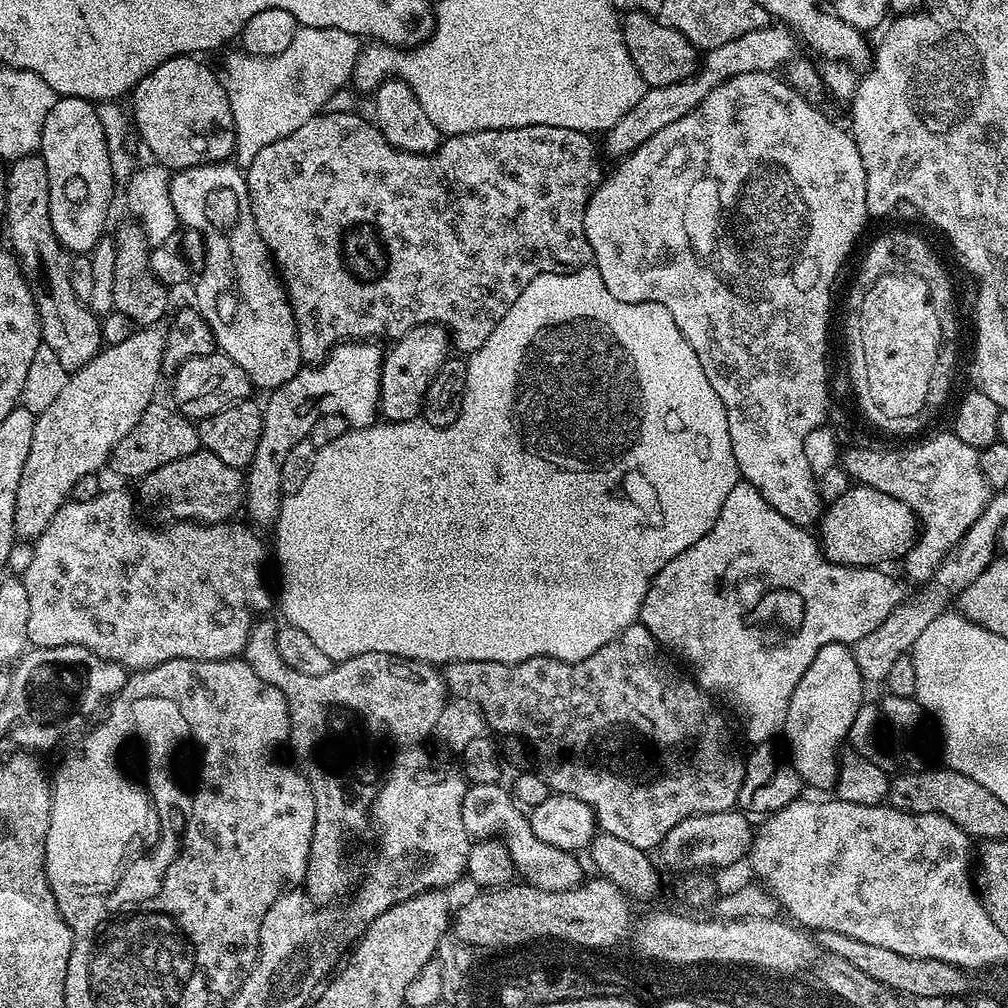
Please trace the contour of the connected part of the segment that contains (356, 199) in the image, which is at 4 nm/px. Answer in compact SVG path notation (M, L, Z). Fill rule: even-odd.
M325 111L325 112L324 112L324 113L323 113L323 114L319 114L319 115L317 115L317 116L314 116L314 117L312 117L312 118L310 118L310 120L309 120L309 121L306 121L306 122L304 122L304 123L303 123L303 124L302 124L302 126L299 126L299 127L298 127L298 130L296 130L296 131L295 131L295 132L293 132L293 133L292 133L292 134L287 134L287 135L286 135L286 136L285 136L285 137L284 137L284 138L279 138L279 139L278 139L278 140L277 140L277 141L276 141L276 142L271 142L271 143L270 143L270 145L268 145L268 146L265 146L265 147L263 147L263 148L262 148L262 150L258 150L258 154L256 154L256 155L255 155L255 157L254 157L254 160L253 160L253 161L252 161L252 163L250 163L250 165L249 165L249 166L248 166L248 168L247 168L247 169L246 169L246 179L247 179L247 181L248 181L248 197L249 197L249 198L250 198L250 202L251 202L251 203L252 203L252 213L253 213L253 214L254 214L254 222L255 222L255 223L256 223L256 225L257 225L257 226L258 226L258 234L262 234L262 242L266 242L266 246L267 246L267 247L268 247L268 252L269 252L269 253L270 253L270 255L271 255L271 256L272 256L272 259L273 259L273 261L274 261L274 263L275 263L275 265L276 265L276 267L277 267L277 269L278 269L278 271L279 271L279 274L280 274L280 278L281 278L281 281L282 281L282 283L283 283L283 285L284 285L284 290L285 290L285 292L287 292L287 293L288 293L288 301L289 301L289 302L290 302L290 306L291 306L291 307L292 307L292 313L293 313L293 314L294 314L294 322L295 322L295 323L296 323L296 333L297 333L297 334L298 334L298 346L299 346L299 347L300 347L300 358L301 358L301 361L304 361L304 362L307 362L307 363L308 363L308 364L309 364L309 365L314 365L314 364L319 364L319 363L320 363L320 361L321 361L321 360L323 360L323 359L324 359L324 357L325 357L325 356L327 356L327 355L328 355L328 353L329 353L329 352L331 352L331 351L332 351L332 349L333 349L333 348L335 348L335 347L336 347L336 345L337 345L337 344L343 344L343 343L345 343L345 342L351 342L351 341L353 341L353 340L363 340L363 341L365 341L365 342L368 342L368 341L371 341L371 340L372 340L372 339L373 339L373 338L380 338L380 337L376 337L376 336L389 336L389 338L390 338L390 339L389 339L389 341L392 341L392 342L395 342L395 341L397 341L397 340L399 340L399 339L400 339L400 337L401 337L401 336L404 336L404 335L405 335L405 334L406 334L406 333L407 333L407 332L409 332L409 331L410 331L410 330L414 330L414 326L418 326L418 325L419 325L419 324L442 324L442 325L444 325L444 327L445 327L445 328L447 328L447 329L448 329L448 331L449 331L449 333L450 333L450 340L451 340L451 343L452 343L452 344L453 344L453 345L454 345L454 348L455 348L455 351L456 351L456 348L457 348L457 350L458 350L458 351L460 351L460 352L464 352L464 353L460 353L460 354L471 354L471 353L473 353L473 352L476 352L476 351L478 351L478 350L479 350L479 349L480 349L480 348L481 348L481 346L483 346L483 345L484 345L484 343L485 343L485 342L486 342L486 338L490 338L490 334L494 334L494 326L498 326L498 322L502 322L502 318L506 318L506 314L507 314L507 313L508 313L508 311L509 311L509 310L510 310L510 306L514 306L514 302L515 302L515 301L516 301L516 299L517 299L517 298L518 298L518 294L522 294L522 290L526 290L526 286L530 286L530 282L534 282L534 278L538 278L538 277L539 277L539 276L541 276L541 275L542 275L542 274L550 274L550 273L551 273L551 272L571 272L571 271L573 271L573 270L575 270L575 269L577 269L577 268L587 268L587 267L589 267L589 265L591 265L591 264L592 264L592 263L593 263L593 259L592 259L592 251L591 251L591 250L590 250L590 242L589 242L589 241L588 241L588 239L587 239L587 238L586 238L586 226L585 226L585 225L584 225L584 219L585 219L585 218L586 218L586 206L587 206L587 205L588 205L588 199L590 199L590 197L591 197L591 196L592 196L592 189L594 189L594 188L596 188L596 187L598 187L598 185L599 185L599 184L600 184L600 182L601 182L601 179L602 179L602 171L601 171L601 172L600 172L600 160L599 160L599 158L598 158L598 157L596 157L596 148L597 148L597 152L598 152L598 144L597 144L597 141L596 141L596 144L595 144L595 142L594 142L594 141L592 141L592 140L595 140L595 139L593 139L593 137L592 137L592 136L591 136L591 135L589 135L589 133L586 133L586 132L579 132L579 131L578 131L578 130L566 130L566 129L565 129L565 128L563 128L563 127L562 127L562 126L542 126L542 125L541 125L541 124L539 124L539 125L538 125L538 126L518 126L518 127L517 127L517 128L503 128L503 129L502 129L502 130L478 130L478 131L477 131L477 132L471 132L471 133L470 133L470 134L458 134L458 135L457 135L457 136L449 136L449 137L447 137L447 139L445 139L445 140L444 140L444 141L443 141L443 142L441 142L441 143L440 143L440 145L439 145L439 146L438 146L438 150L434 150L434 151L433 151L433 152L431 152L431 153L430 153L430 154L410 154L410 153L409 153L409 152L407 152L407 151L406 151L406 150L398 150L398 149L397 149L397 148L395 148L395 147L394 147L394 146L390 146L390 142L386 142L386 138L385 138L385 137L384 137L384 135L383 135L383 134L382 134L382 133L380 133L380 129L379 129L379 128L377 128L377 127L376 127L376 125L375 125L375 123L373 123L373 121L372 121L372 120L371 120L371 119L368 119L368 120L363 120L363 118L362 118L362 117L360 117L360 116L355 116L355 114L354 114L354 113L352 113L352 112L328 112L328 113L327 113L327 112L328 112L328 111Z

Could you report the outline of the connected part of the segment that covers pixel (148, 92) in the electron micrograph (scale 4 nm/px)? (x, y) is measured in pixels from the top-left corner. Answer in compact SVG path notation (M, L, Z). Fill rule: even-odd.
M195 55L170 58L162 62L162 66L150 70L150 74L138 81L130 93L130 120L135 131L136 128L140 131L145 146L156 155L153 156L155 163L162 164L169 170L224 162L236 150L234 115L231 114L230 102L227 101L225 81L219 75L216 77L200 60L203 59Z

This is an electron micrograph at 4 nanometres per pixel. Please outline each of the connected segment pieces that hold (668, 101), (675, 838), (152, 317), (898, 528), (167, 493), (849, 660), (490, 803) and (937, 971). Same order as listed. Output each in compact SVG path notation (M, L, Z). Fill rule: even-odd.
M770 22L762 30L750 30L750 34L742 34L742 38L734 38L722 46L707 49L703 53L702 63L690 78L674 82L670 86L648 88L638 106L626 110L626 114L618 118L618 122L614 122L614 126L603 133L603 151L605 148L610 155L616 156L615 158L629 156L634 150L638 150L638 146L642 146L642 142L654 138L658 130L663 130L665 126L670 126L670 122L678 122L678 118L690 114L690 110L697 108L706 98L706 94L722 86L722 82L738 74L775 73L783 69L797 55L796 44L798 45L798 37L791 28L779 22Z
M739 810L691 816L678 822L678 826L674 826L670 834L666 834L658 849L658 855L670 867L681 868L681 873L684 874L712 870L708 868L728 868L751 853L754 835L754 824L751 822L753 823Z
M139 223L124 224L114 233L116 257L114 258L114 309L126 314L136 326L161 323L169 315L169 285L154 274L150 245Z
M856 484L842 494L833 504L823 509L819 521L820 548L830 562L855 568L887 565L887 560L899 561L912 549L918 535L918 521L910 508L880 490Z
M203 450L158 466L158 470L143 476L138 487L139 503L153 508L164 522L223 524L231 521L239 508L241 511L246 500L245 473L234 466L226 466L222 458L214 458L214 454Z
M827 644L814 654L814 662L806 666L794 694L790 694L790 706L786 710L783 739L788 739L786 752L801 781L812 788L835 789L842 745L847 741L850 722L865 703L866 681L854 662L851 647L846 644Z
M503 783L468 784L465 787L462 798L462 826L466 826L469 838L502 838L517 873L527 883L543 891L570 891L585 879L586 874L580 869L573 853L558 850L558 846L550 846L550 842L534 838L525 809L513 800L511 791Z
M815 930L814 940L827 955L842 958L845 962L850 962L850 966L858 966L862 974L874 978L874 982L882 982L882 986L904 998L960 998L972 988L972 980L968 977L971 975L953 964L932 958L910 958L906 954L894 954L894 950L873 946L871 942L858 942L858 938L850 938L850 934L838 934L838 930Z

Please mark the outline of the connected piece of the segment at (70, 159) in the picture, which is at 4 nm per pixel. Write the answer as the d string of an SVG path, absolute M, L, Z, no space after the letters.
M77 96L59 97L42 126L38 152L44 157L50 178L50 222L58 242L73 254L91 253L105 235L114 187L96 104Z

